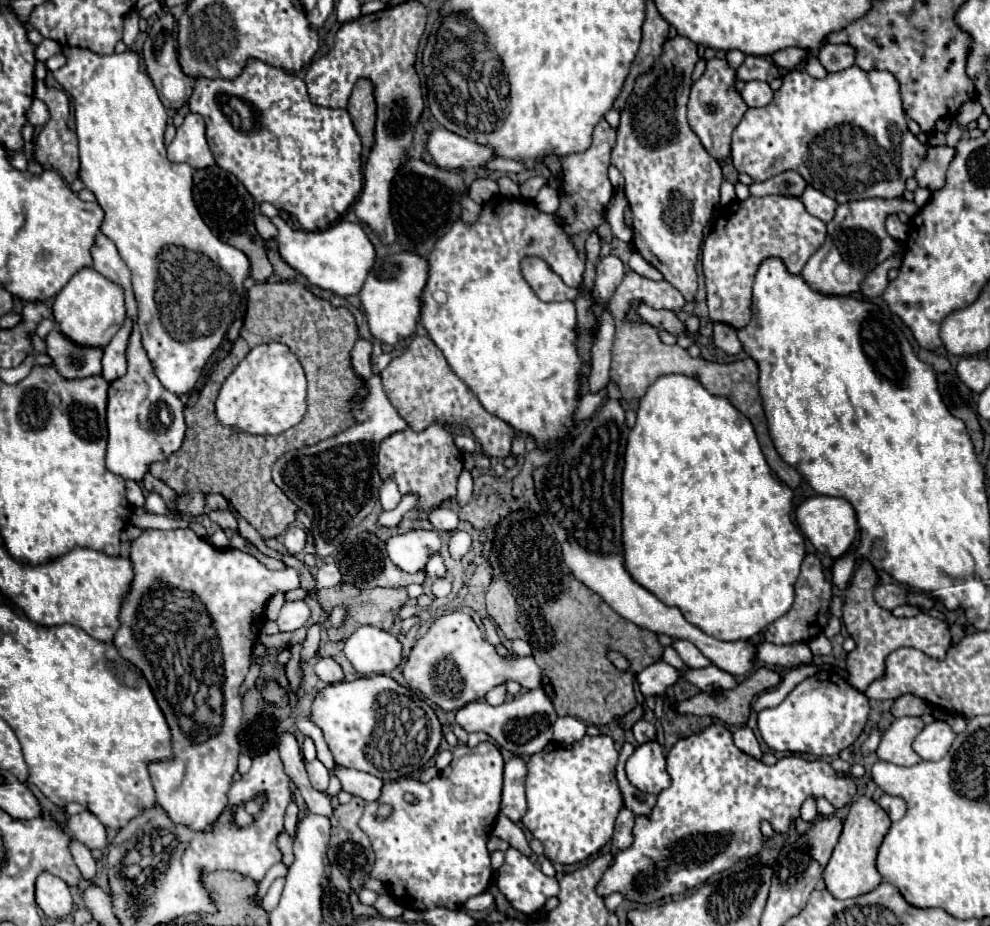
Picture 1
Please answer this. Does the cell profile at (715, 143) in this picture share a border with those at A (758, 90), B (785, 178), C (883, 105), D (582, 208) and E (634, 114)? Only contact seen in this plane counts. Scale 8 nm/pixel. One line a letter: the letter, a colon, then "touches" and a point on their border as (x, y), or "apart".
A: touches (743, 100)
B: apart
C: touches (734, 129)
D: apart
E: touches (693, 130)

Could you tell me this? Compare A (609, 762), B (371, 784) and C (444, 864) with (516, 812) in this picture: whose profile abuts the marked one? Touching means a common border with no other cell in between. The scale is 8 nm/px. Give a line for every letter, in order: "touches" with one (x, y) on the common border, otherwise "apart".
A: touches (524, 790)
B: apart
C: touches (501, 788)

